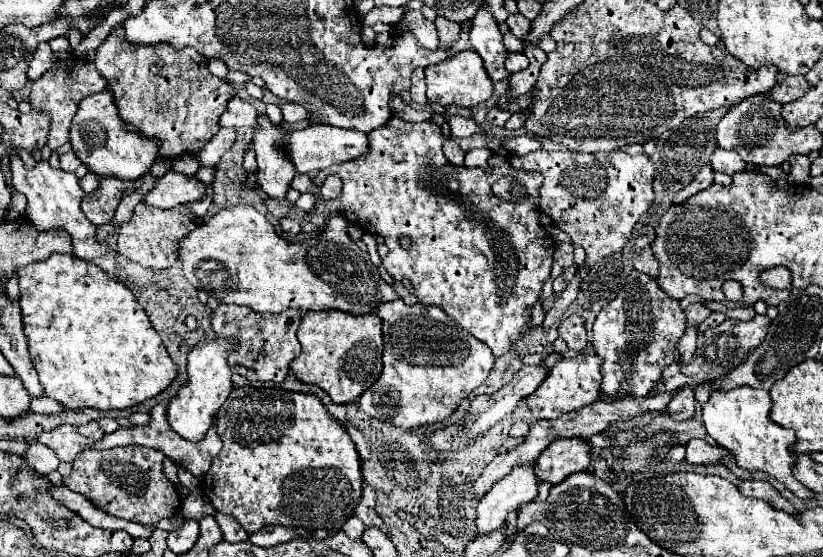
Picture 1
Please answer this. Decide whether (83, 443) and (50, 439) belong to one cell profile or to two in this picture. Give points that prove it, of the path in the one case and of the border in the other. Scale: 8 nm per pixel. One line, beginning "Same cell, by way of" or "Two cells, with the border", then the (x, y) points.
Same cell, by way of (67, 439)

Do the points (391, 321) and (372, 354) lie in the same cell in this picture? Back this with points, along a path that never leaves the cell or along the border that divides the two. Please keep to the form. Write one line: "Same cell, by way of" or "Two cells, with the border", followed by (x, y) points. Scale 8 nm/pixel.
Two cells, with the border (357, 402), (357, 400), (378, 380), (378, 377), (380, 377), (380, 375), (382, 374), (383, 369), (382, 322), (381, 319), (376, 314), (374, 314)

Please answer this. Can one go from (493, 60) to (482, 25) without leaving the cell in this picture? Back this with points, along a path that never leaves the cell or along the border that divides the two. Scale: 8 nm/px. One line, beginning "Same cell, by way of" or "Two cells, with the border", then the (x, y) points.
Same cell, by way of (483, 54)

